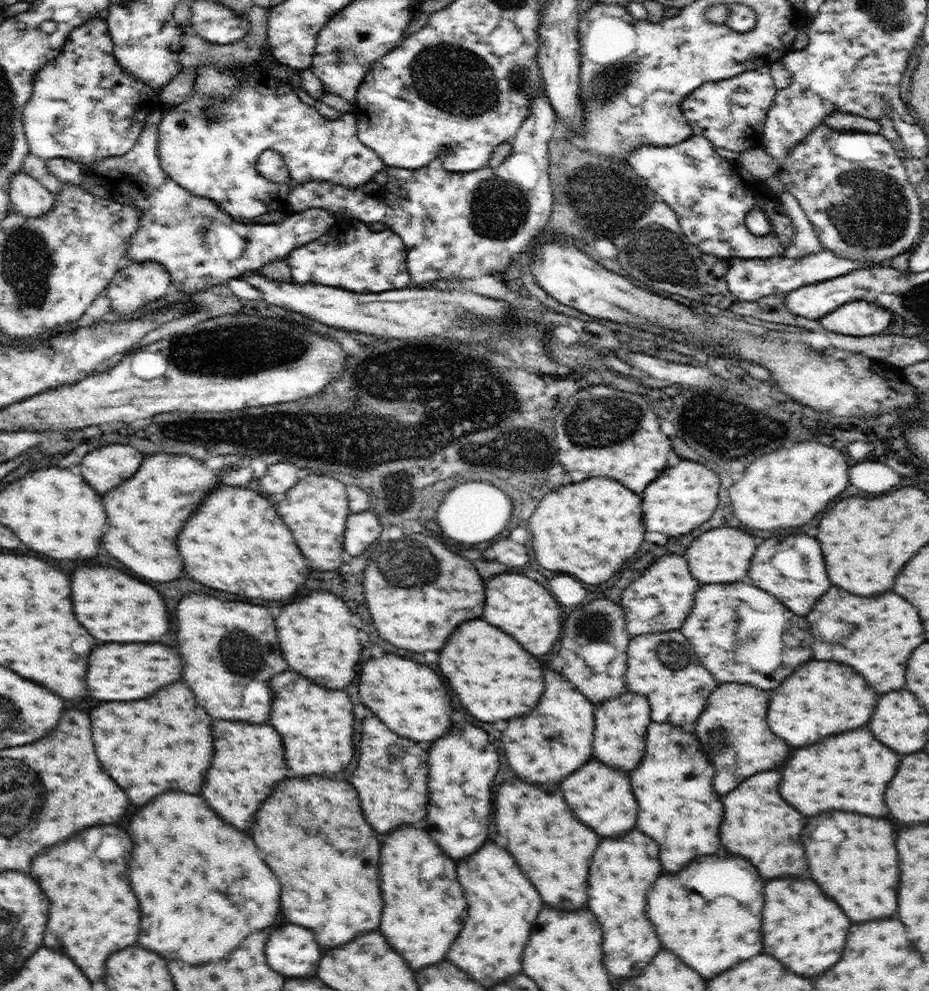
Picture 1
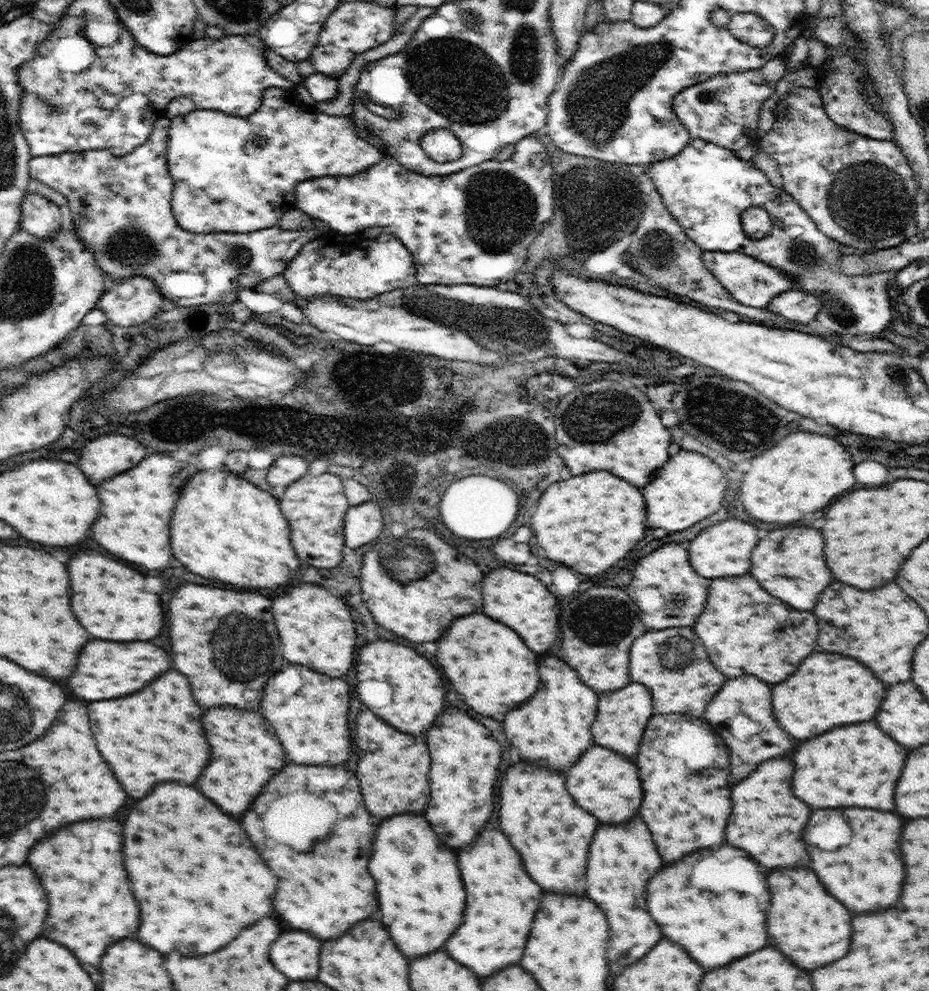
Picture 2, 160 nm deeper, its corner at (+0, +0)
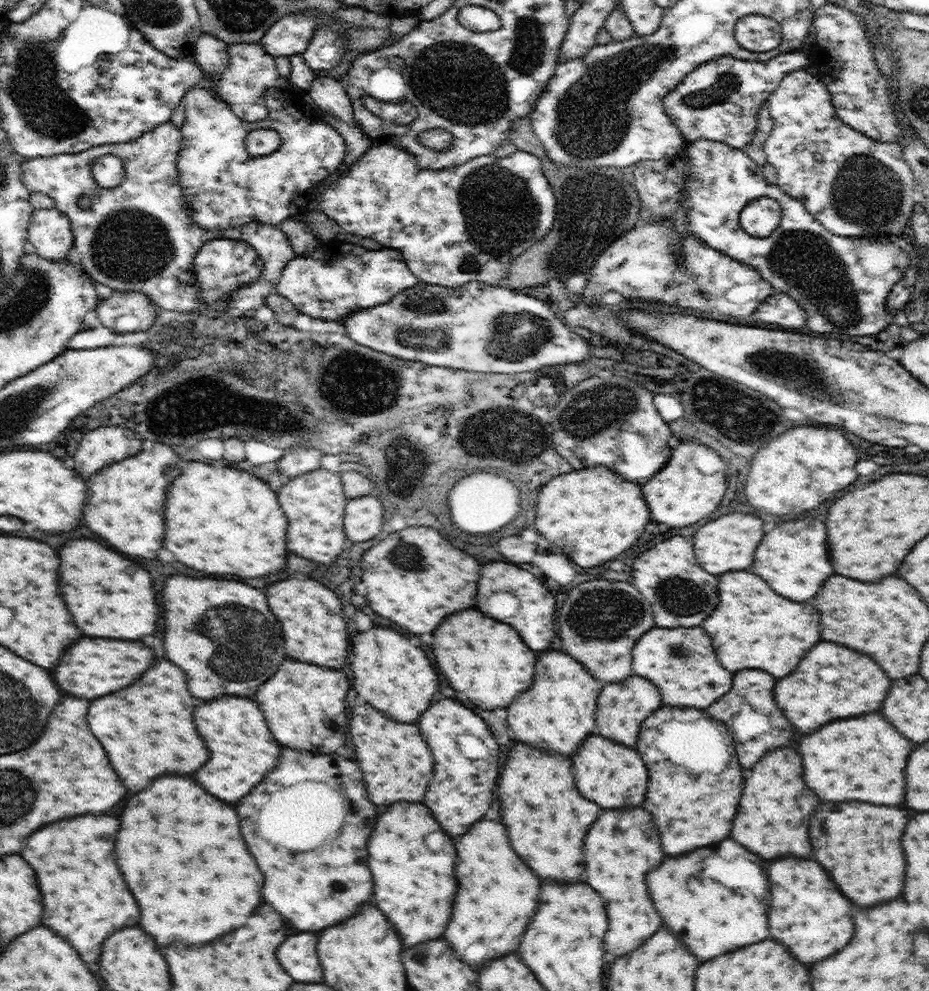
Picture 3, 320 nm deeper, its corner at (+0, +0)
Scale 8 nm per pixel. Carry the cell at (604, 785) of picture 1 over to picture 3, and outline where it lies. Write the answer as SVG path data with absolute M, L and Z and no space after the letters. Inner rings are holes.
M590 736L582 742L582 748L578 748L572 760L574 760L576 788L580 790L580 794L584 794L584 798L608 810L622 808L626 804L638 806L644 802L646 788L648 788L648 770L634 748L626 748L602 736Z

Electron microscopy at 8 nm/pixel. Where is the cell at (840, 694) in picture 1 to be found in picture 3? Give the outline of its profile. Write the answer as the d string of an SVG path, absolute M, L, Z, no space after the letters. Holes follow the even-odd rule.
M818 642L814 648L810 648L790 676L776 682L774 694L780 710L788 720L792 720L794 728L798 732L810 734L830 720L874 712L888 696L890 684L892 680L888 680L882 668L868 656L862 656L862 652L854 652L840 644Z

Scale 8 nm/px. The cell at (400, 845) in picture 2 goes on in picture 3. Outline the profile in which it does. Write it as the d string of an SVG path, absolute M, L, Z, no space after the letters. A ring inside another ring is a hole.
M402 802L402 804L392 804L384 814L378 816L376 830L370 834L370 840L368 840L368 852L370 852L368 866L374 876L374 902L386 914L386 918L394 924L394 928L398 930L406 946L440 938L452 914L452 906L454 906L452 900L458 888L458 880L454 876L456 860L454 856L436 854L424 846L426 834L436 832L436 830L440 830L440 824L434 820L430 810L422 802L418 804Z

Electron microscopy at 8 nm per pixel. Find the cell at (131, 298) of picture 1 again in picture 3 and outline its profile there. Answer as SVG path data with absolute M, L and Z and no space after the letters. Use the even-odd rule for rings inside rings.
M114 290L109 299L99 301L100 322L112 332L124 334L148 330L156 320L156 305L141 290Z

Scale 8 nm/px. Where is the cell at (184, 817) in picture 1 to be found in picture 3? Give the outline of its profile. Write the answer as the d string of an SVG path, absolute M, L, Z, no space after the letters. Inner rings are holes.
M162 776L154 780L144 792L134 794L126 802L120 816L116 850L118 866L142 910L140 926L148 930L158 946L168 946L174 942L202 946L212 942L214 938L240 928L262 902L264 876L242 840L236 810L230 804L210 796L190 776Z

